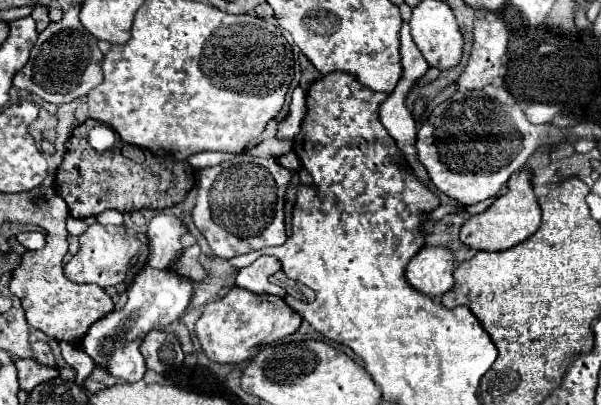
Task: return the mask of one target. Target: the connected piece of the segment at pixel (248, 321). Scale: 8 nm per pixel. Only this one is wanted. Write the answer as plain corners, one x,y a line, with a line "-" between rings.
232,287
226,297
210,301
196,321
196,337
200,341
202,351
214,363
230,363
238,365
258,353
260,347
292,335
302,323
302,317
292,311
284,299
274,295
256,295
240,287

